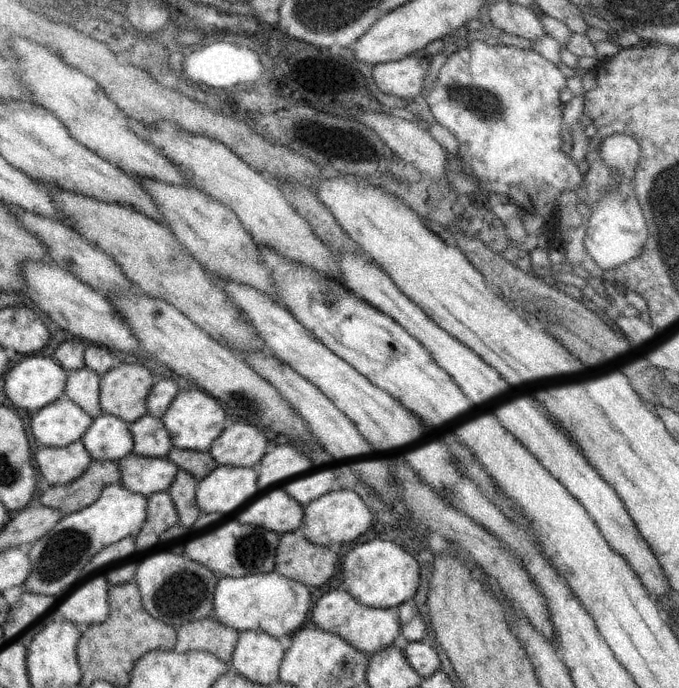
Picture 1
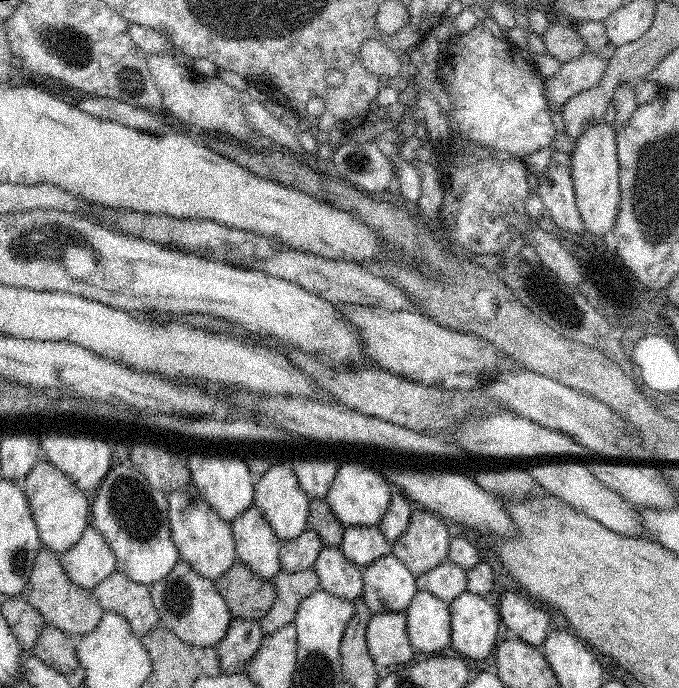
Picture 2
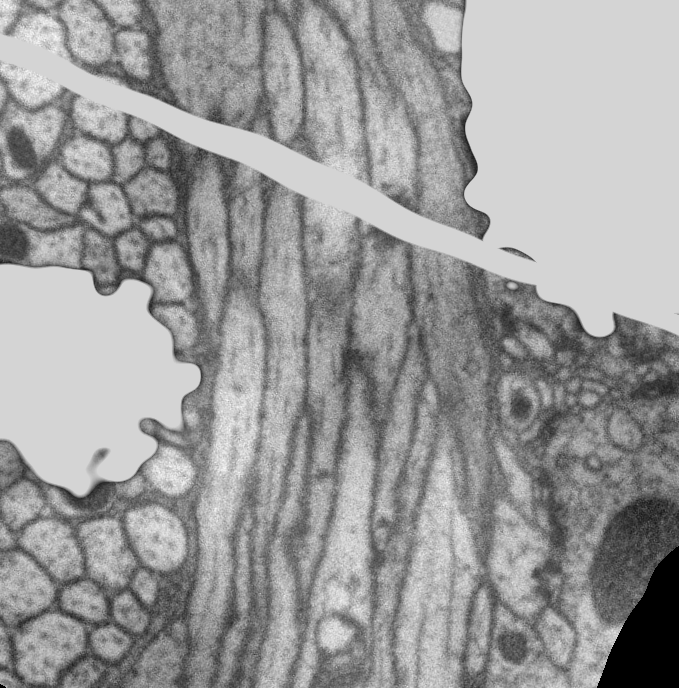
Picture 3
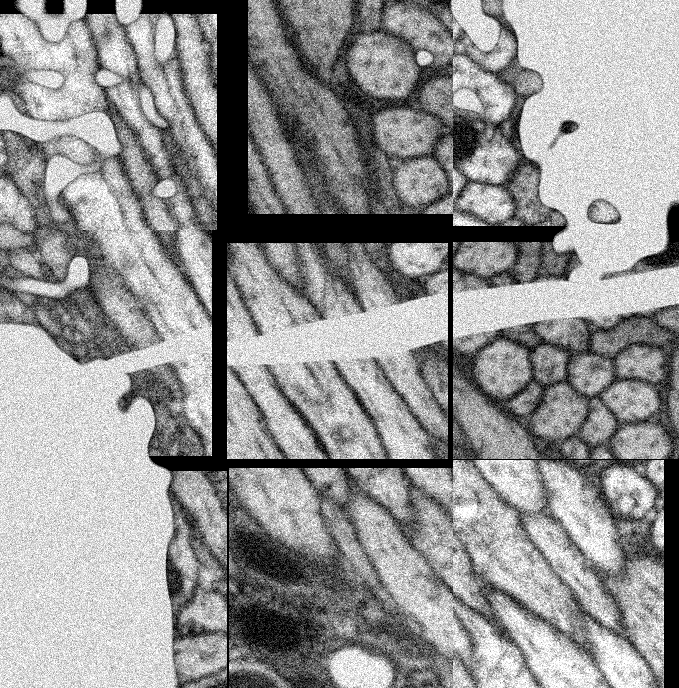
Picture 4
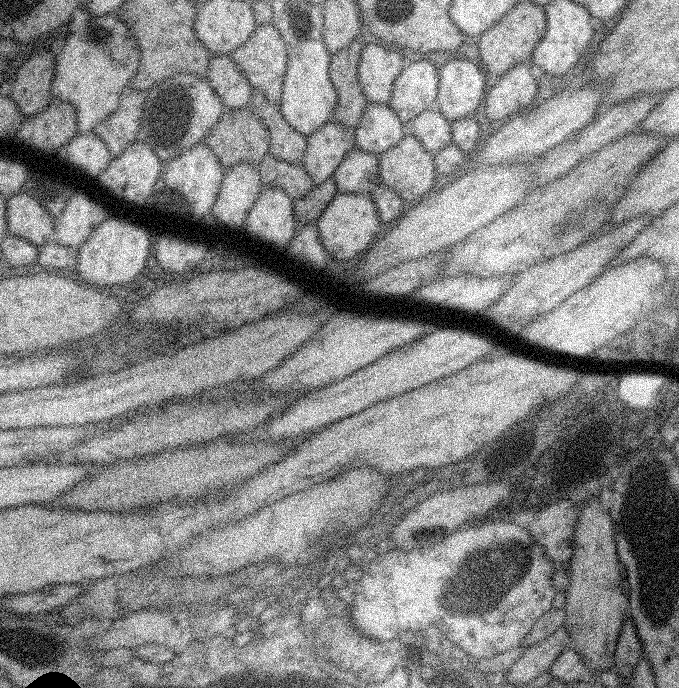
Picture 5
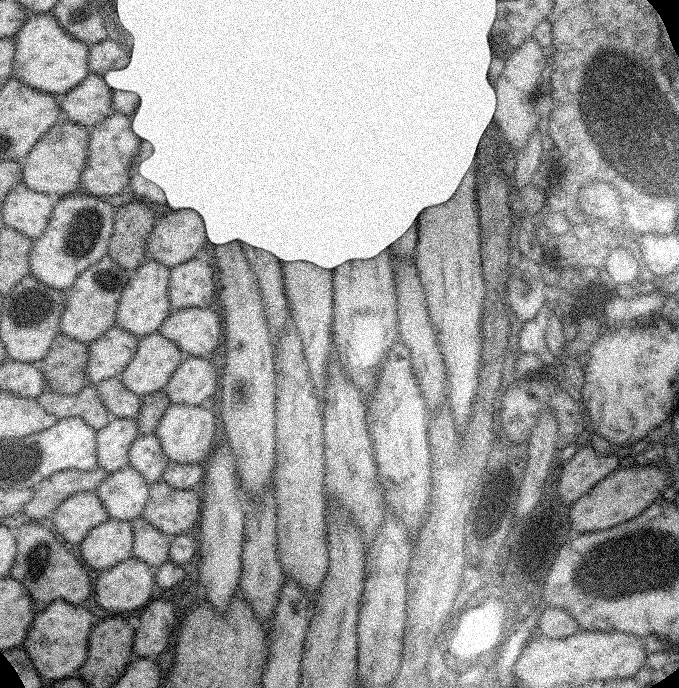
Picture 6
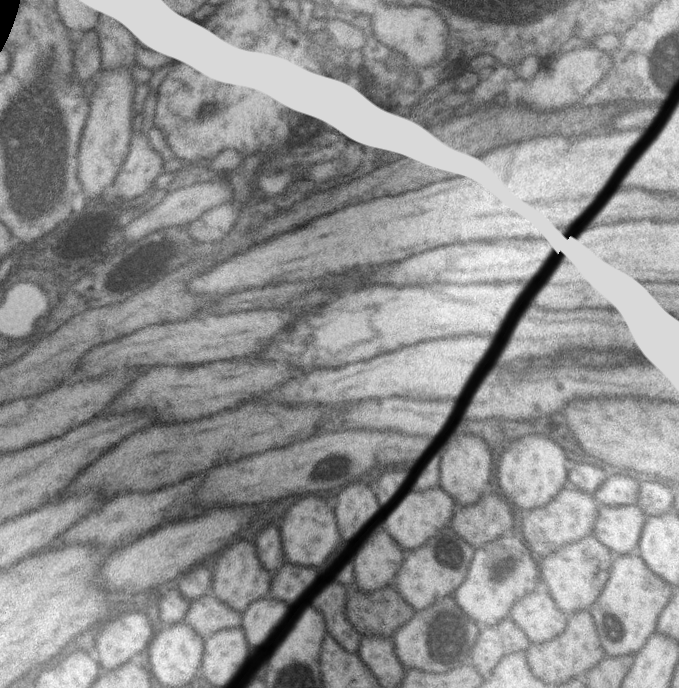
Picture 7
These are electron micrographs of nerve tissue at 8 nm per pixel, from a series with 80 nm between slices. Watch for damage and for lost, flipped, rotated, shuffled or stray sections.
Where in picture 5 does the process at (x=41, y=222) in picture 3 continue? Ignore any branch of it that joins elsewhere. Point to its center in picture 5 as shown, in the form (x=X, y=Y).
(x=343, y=71)

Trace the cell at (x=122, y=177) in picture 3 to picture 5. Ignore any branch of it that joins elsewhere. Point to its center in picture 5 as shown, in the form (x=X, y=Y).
(x=433, y=131)

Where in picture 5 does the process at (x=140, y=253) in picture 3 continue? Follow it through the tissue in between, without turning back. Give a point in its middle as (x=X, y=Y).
(x=359, y=173)

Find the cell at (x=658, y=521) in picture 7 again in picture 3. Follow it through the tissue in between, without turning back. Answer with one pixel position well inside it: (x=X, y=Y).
(x=45, y=647)

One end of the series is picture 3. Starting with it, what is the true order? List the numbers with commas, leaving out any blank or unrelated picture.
3, 2, 6, 7, 1, 4, 5

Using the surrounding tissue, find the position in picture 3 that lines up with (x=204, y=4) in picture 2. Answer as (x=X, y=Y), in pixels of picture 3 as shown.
(x=611, y=605)

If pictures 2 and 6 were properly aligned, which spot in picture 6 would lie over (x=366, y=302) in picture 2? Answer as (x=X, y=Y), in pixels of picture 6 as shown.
(x=410, y=344)

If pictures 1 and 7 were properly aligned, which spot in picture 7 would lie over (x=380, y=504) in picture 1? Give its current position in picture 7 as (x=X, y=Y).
(x=481, y=415)

